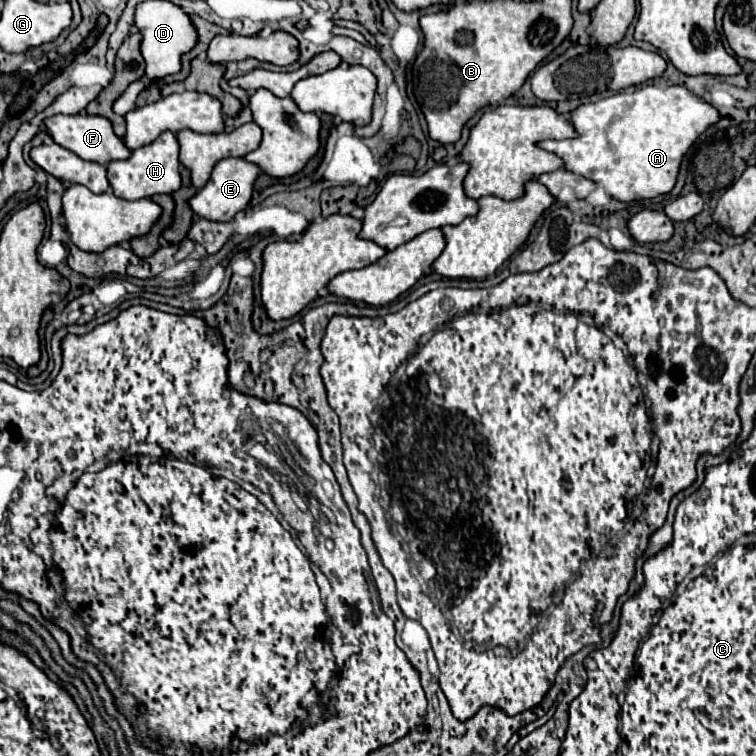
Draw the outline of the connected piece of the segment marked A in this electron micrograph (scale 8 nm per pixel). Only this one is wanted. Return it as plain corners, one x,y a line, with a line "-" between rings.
645,85
645,87
637,87
635,91
621,91
597,103
579,105
575,111
571,111
569,121
573,123
577,137
559,139
559,141
557,139
541,141
539,147
559,155
567,171
591,179
593,183
603,187
609,197
619,201
641,201
641,199
665,195
673,189
683,155
709,125
719,121
719,113
713,105
693,97
685,87

